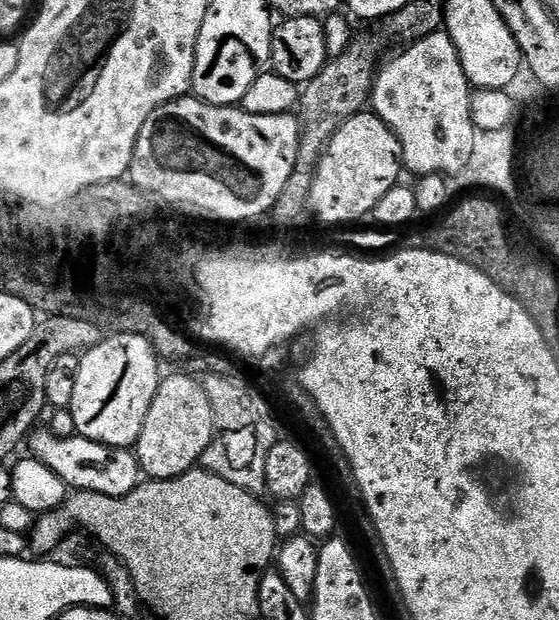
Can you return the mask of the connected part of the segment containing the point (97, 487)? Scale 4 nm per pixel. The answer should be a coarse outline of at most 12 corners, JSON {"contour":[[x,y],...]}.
{"contour":[[38,428],[29,453],[74,492],[128,496],[133,449]]}

